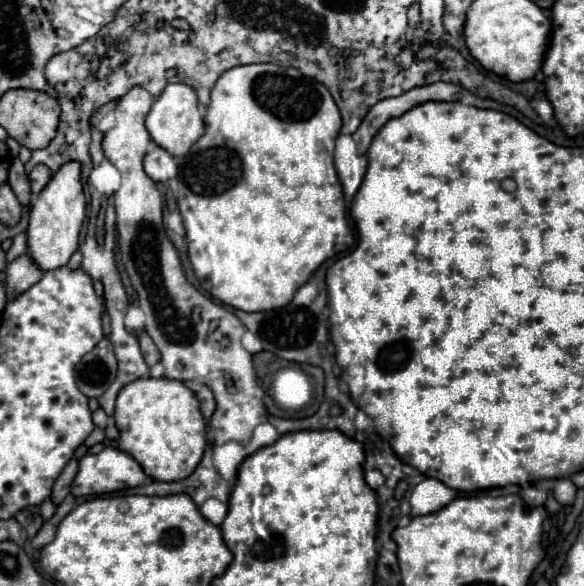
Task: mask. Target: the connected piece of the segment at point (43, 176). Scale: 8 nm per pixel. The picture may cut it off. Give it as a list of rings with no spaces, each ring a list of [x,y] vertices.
[[[36,165],[30,171],[30,189],[32,189],[32,195],[38,195],[46,187],[50,177],[52,177],[52,171],[46,165]]]

